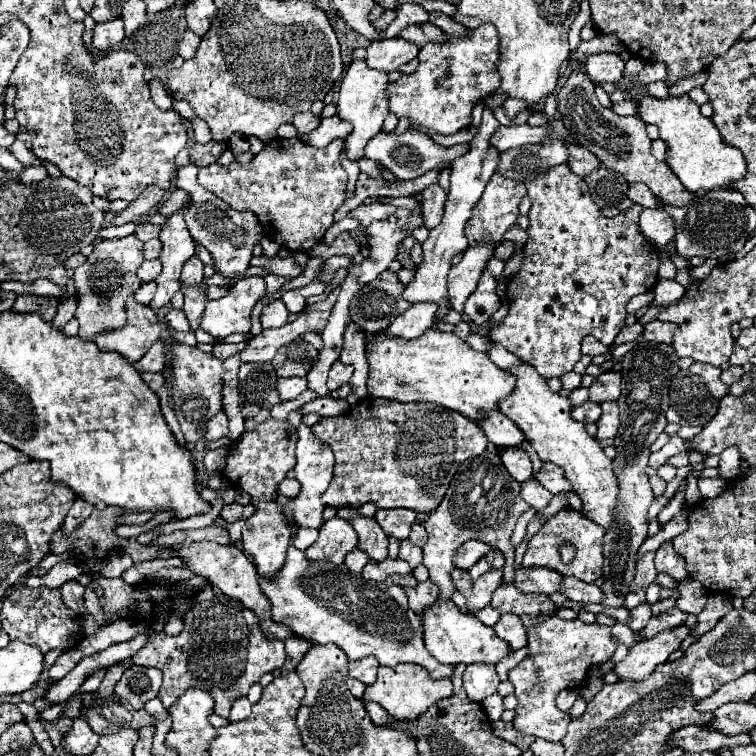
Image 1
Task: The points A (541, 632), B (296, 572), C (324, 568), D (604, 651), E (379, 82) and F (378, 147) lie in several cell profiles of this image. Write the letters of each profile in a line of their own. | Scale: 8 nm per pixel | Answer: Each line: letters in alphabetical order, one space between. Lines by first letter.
A D
B C
E
F

